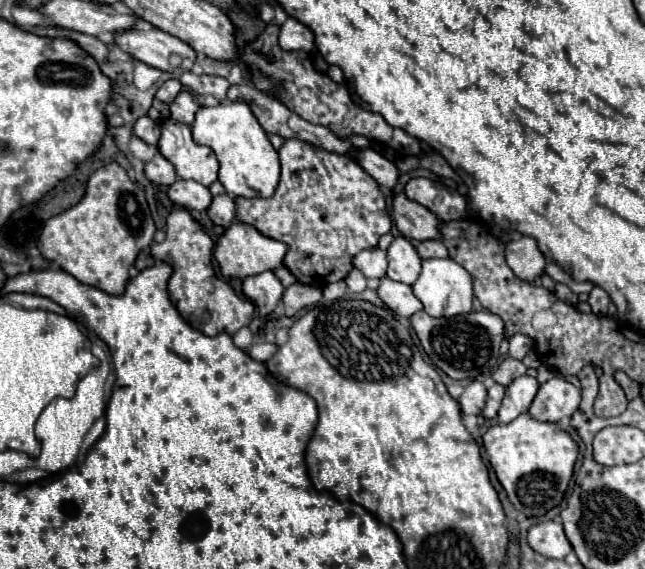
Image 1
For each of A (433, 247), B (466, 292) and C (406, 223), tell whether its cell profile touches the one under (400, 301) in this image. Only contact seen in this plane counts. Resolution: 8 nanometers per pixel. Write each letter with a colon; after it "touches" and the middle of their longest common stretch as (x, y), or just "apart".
A: apart
B: touches (417, 298)
C: apart

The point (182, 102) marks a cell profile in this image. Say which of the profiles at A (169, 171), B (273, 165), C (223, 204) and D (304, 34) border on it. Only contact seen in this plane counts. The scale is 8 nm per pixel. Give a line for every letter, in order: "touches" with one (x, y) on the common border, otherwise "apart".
A: apart
B: touches (194, 116)
C: apart
D: apart

